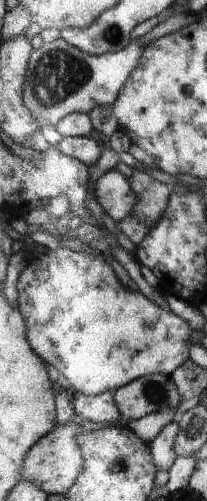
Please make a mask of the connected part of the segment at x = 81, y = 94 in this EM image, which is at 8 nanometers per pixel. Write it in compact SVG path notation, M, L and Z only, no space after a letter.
M63 38L54 42L45 42L39 49L31 52L33 62L26 71L24 81L24 104L30 109L39 123L39 129L45 125L56 125L72 113L89 114L97 105L111 105L141 61L143 47L139 38L131 40L120 52L98 56L87 55L83 50L71 46Z

